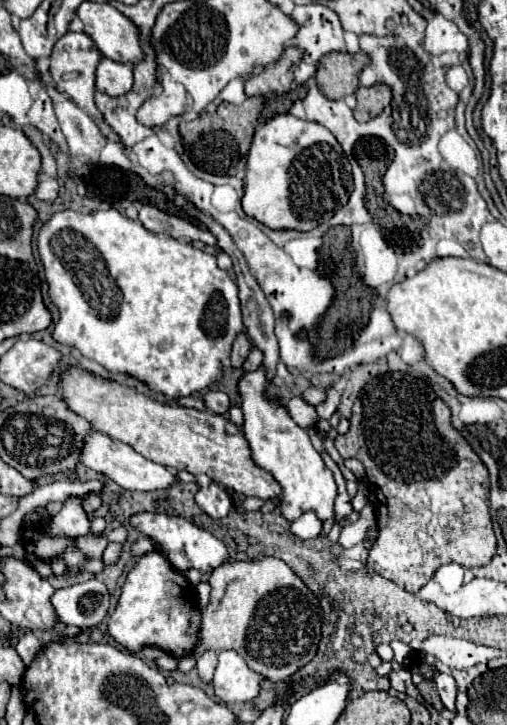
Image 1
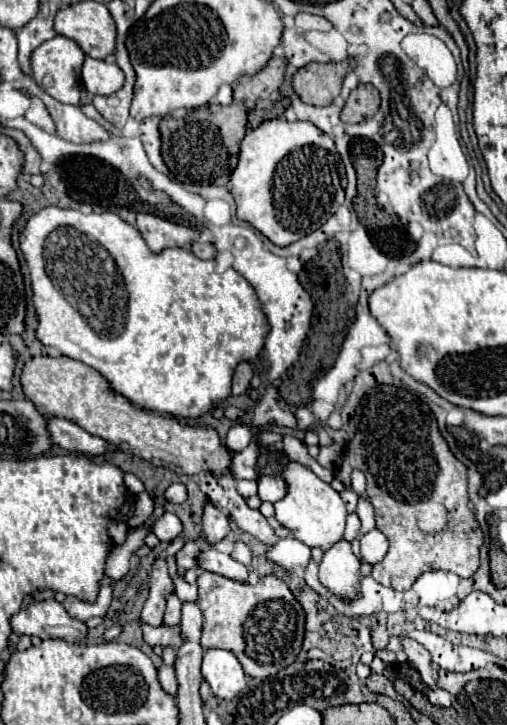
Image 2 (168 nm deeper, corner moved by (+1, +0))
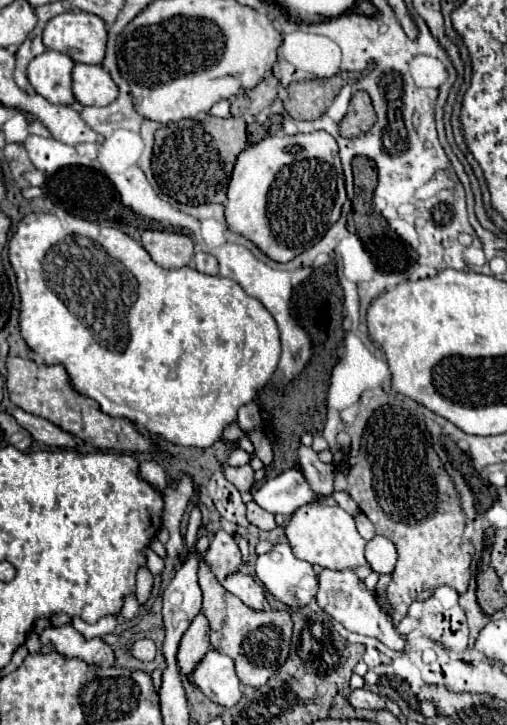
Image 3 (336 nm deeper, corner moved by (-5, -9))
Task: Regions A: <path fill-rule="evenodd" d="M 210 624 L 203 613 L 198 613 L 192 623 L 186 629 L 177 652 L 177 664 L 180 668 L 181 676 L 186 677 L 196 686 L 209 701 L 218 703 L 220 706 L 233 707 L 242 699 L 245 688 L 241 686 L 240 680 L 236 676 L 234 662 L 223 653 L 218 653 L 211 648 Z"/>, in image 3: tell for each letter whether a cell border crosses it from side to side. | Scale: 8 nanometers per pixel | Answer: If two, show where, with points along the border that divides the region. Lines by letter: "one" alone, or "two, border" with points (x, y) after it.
A: two, border (210, 647), (198, 662), (187, 677)

